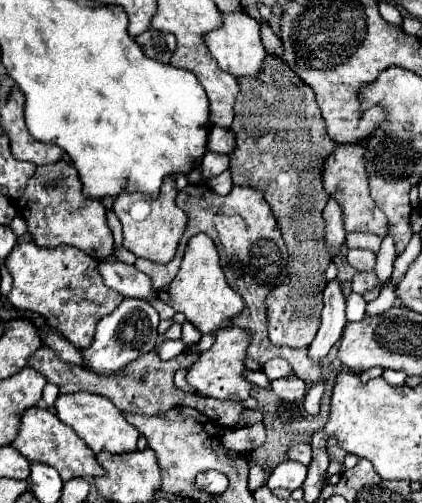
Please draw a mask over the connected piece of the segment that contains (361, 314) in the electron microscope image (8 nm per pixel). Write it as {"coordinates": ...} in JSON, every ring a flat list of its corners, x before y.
{"coordinates":[[351,294,347,298,347,320,349,322,361,322,365,318,365,300,359,294]]}

